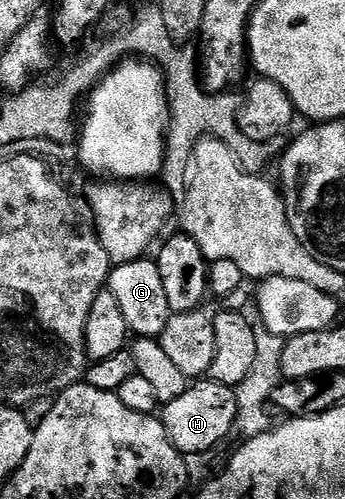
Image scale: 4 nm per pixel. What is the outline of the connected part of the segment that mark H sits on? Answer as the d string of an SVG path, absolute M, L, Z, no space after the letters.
M194 381L187 386L184 393L180 393L180 397L176 397L176 401L161 408L160 418L168 433L168 441L172 441L177 451L188 456L215 449L226 434L235 430L237 401L234 390L235 388L225 387L213 381Z

